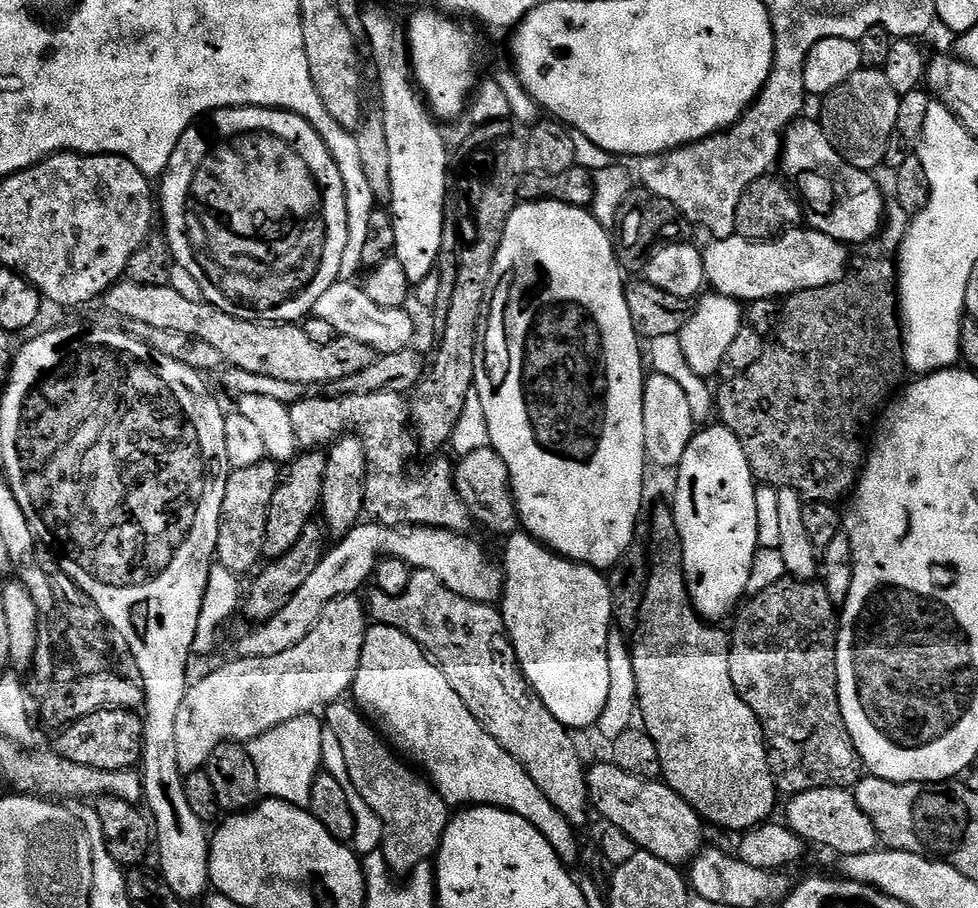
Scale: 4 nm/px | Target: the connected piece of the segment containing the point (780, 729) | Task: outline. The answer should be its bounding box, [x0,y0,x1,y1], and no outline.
[730,578,865,798]

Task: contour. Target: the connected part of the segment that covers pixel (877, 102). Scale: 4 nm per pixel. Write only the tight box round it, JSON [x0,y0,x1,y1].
[819,67,901,172]

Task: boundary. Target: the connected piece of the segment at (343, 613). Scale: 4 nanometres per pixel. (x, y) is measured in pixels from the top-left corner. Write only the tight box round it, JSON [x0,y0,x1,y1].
[176,595,370,774]

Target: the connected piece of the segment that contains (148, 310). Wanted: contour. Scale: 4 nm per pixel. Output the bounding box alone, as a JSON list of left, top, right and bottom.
[102,278,374,386]

